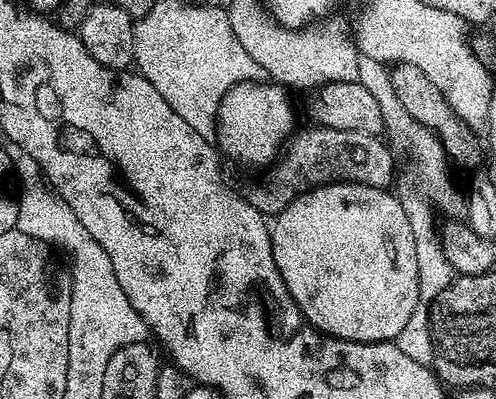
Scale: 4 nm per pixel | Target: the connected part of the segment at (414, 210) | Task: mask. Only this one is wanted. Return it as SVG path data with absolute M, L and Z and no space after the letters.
M361 56L359 59L359 83L379 99L379 111L383 111L383 119L388 132L394 133L401 141L409 141L409 153L413 156L413 173L417 176L417 189L421 193L413 193L403 200L403 211L407 211L407 219L411 223L411 231L415 235L415 259L419 263L419 303L415 303L415 312L403 331L399 331L395 344L403 355L415 359L415 363L432 366L433 363L433 340L429 330L429 308L433 301L455 279L455 270L447 259L447 255L441 249L439 225L433 222L433 205L438 205L445 213L462 212L463 197L457 194L453 181L449 178L451 162L445 148L441 145L441 139L432 133L427 127L423 127L399 103L399 95L393 89L393 74L387 68L386 62L379 59Z

